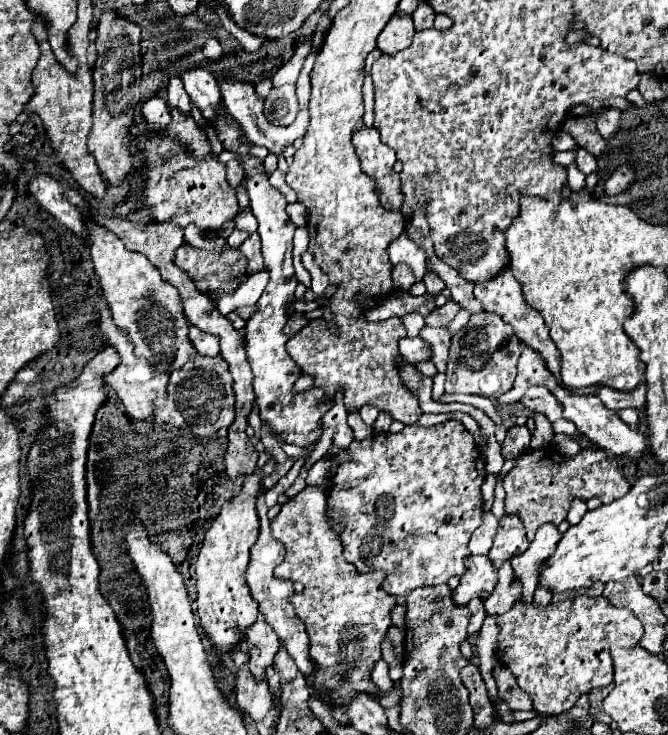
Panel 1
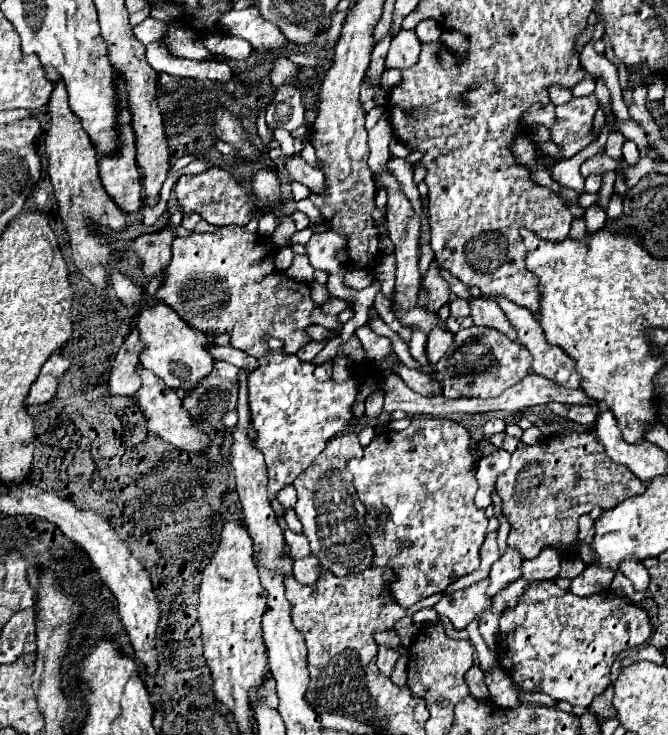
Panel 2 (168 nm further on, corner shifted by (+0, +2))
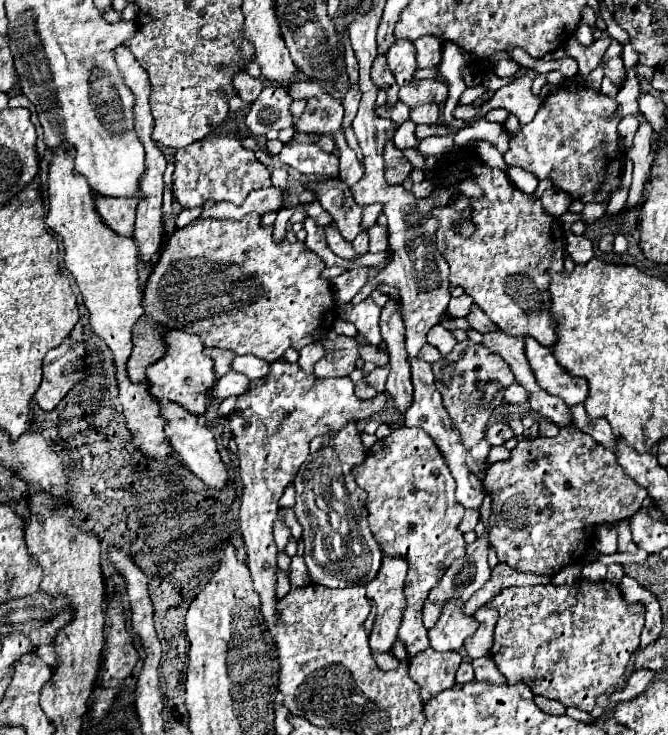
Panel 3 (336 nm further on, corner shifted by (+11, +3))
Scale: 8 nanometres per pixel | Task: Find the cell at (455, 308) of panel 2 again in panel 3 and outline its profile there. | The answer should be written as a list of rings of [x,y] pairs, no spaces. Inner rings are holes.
[[[461,294],[459,298],[451,298],[447,312],[455,318],[465,318],[471,312],[473,306],[473,298],[469,298],[469,294]]]

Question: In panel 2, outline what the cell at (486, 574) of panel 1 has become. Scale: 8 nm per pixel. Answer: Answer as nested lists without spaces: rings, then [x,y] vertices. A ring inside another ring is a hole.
[[[488,577],[466,587],[458,589],[450,595],[444,595],[432,609],[452,621],[456,629],[464,629],[474,617],[478,617],[490,605],[488,591]]]

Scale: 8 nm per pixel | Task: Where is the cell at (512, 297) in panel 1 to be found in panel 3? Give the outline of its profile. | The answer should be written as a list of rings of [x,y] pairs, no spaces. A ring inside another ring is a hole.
[[[527,338],[525,340],[525,354],[529,358],[531,370],[537,378],[537,384],[553,394],[563,398],[569,406],[583,404],[589,396],[589,384],[585,378],[573,378],[569,376],[553,358],[551,348],[545,348],[537,344],[537,340]]]

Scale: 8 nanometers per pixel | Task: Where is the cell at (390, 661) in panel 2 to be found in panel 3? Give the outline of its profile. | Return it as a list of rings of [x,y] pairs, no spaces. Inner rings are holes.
[[[383,556],[383,564],[381,564],[381,572],[377,574],[377,580],[369,582],[365,586],[365,596],[369,596],[369,600],[373,600],[377,604],[377,618],[375,618],[375,628],[369,636],[369,644],[373,650],[379,652],[389,652],[393,642],[397,640],[397,630],[401,626],[403,620],[403,612],[405,612],[405,594],[403,594],[403,586],[405,586],[405,576],[407,576],[409,564],[405,558],[401,556]]]

